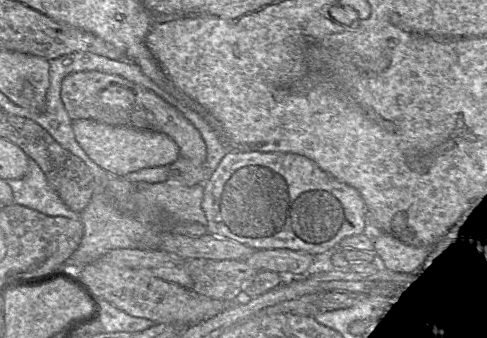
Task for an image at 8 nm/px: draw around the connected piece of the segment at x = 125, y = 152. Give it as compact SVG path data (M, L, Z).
M94 120L72 122L76 140L88 157L108 173L124 177L145 168L170 166L179 157L177 144L166 134L123 126L111 126Z

